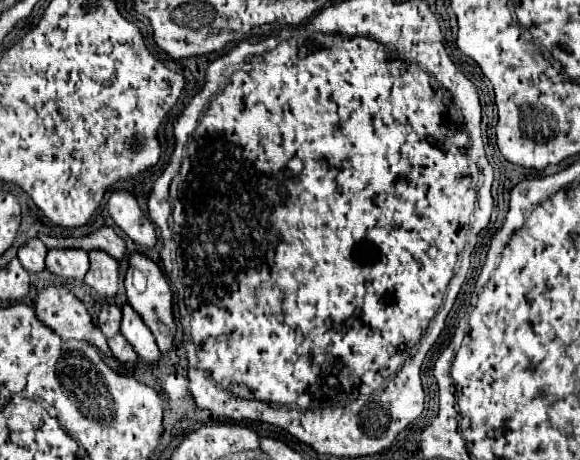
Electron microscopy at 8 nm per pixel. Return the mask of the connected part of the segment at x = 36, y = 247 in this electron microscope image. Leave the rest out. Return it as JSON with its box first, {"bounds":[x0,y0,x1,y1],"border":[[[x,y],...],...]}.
{"bounds":[18,238,48,274],"border":[[[30,238],[26,244],[22,244],[18,248],[18,258],[20,258],[22,266],[34,274],[34,272],[42,272],[46,268],[46,264],[44,264],[46,252],[48,252],[48,248],[44,246],[44,242],[40,238]]]}

